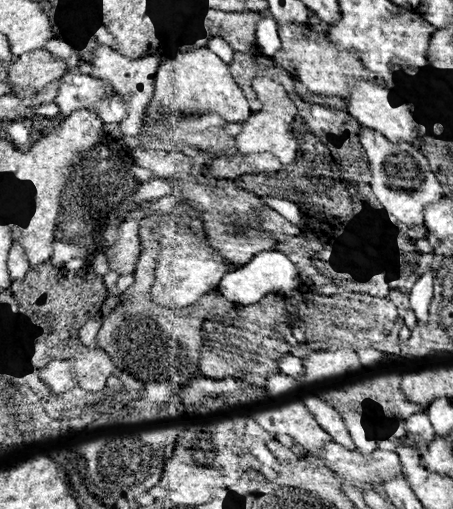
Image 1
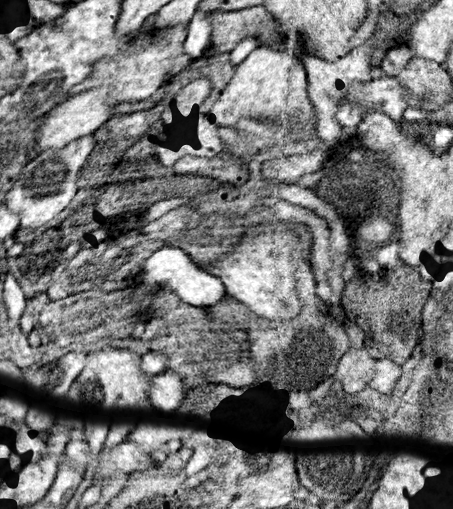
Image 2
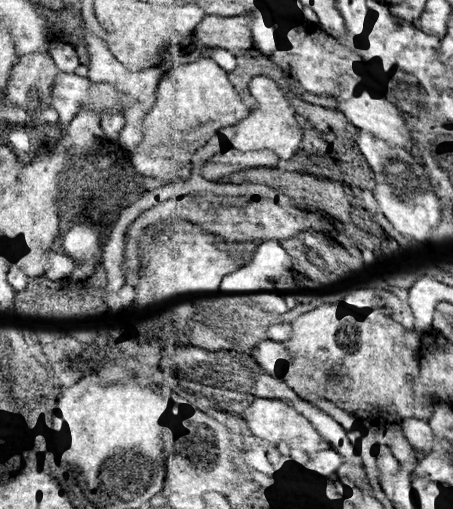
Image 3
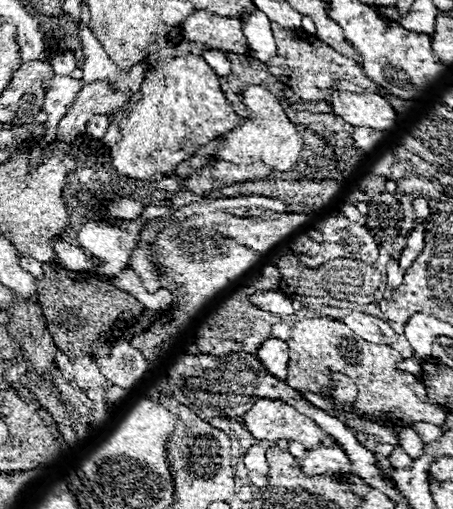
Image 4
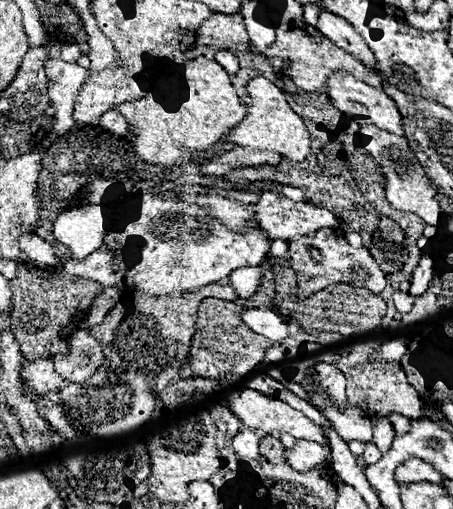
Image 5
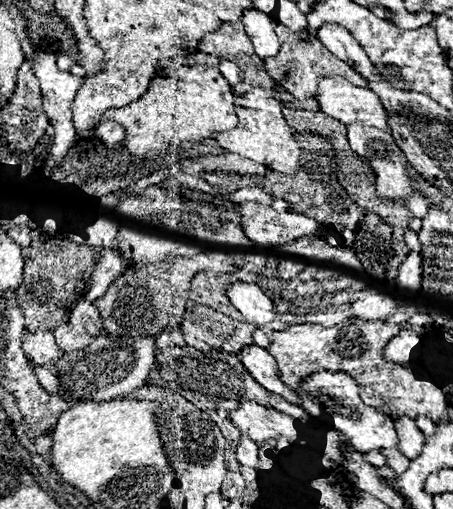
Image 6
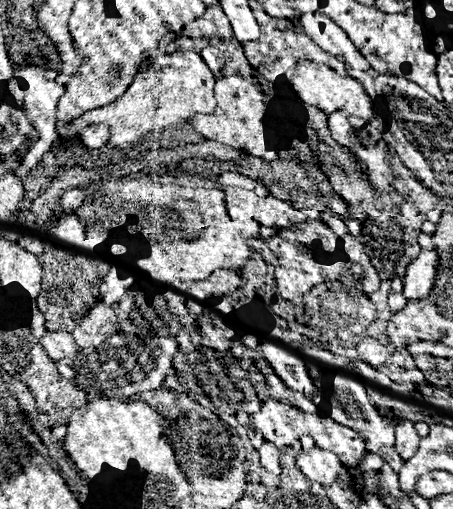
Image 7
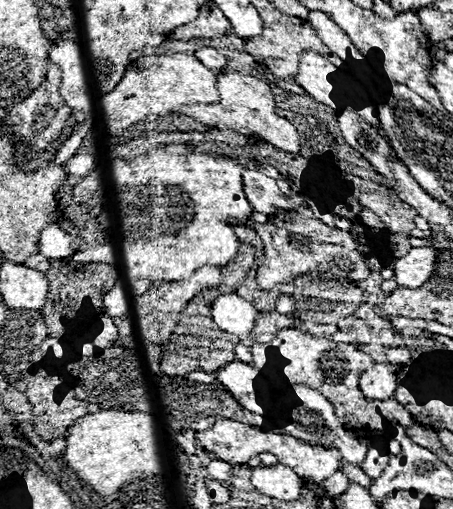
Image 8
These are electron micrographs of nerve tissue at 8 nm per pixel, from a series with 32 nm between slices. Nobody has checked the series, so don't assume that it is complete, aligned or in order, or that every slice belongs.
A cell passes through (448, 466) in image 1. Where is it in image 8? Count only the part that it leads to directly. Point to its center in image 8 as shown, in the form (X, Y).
(398, 505)

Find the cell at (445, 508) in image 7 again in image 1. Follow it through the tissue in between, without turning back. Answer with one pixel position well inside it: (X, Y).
(439, 493)

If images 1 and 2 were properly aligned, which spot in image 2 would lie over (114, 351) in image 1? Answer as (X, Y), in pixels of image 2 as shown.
(334, 359)

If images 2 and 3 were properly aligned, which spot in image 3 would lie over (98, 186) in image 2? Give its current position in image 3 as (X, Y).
(351, 186)

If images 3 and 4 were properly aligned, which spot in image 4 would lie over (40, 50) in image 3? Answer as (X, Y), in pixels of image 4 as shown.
(41, 57)

